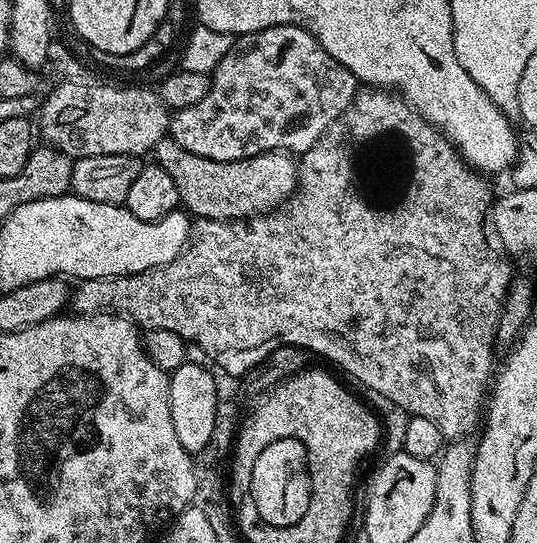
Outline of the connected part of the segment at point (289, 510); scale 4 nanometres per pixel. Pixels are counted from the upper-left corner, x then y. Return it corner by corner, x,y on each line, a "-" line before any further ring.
274,439
256,457
250,478
250,496
256,501
259,517
273,527
287,527
304,517
310,500
310,470
306,468
306,446
298,439

